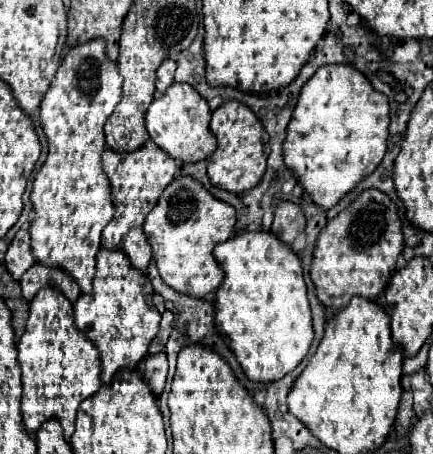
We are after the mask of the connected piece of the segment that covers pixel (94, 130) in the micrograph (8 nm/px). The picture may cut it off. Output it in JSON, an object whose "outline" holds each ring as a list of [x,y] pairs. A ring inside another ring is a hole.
{"outline":[[[87,41],[67,51],[39,107],[49,155],[37,171],[31,189],[31,205],[35,209],[29,227],[31,253],[37,263],[69,273],[81,293],[93,289],[101,233],[115,211],[111,187],[101,169],[101,155],[107,147],[103,125],[121,99],[121,85],[123,79],[117,65],[105,55],[105,41]]]}

